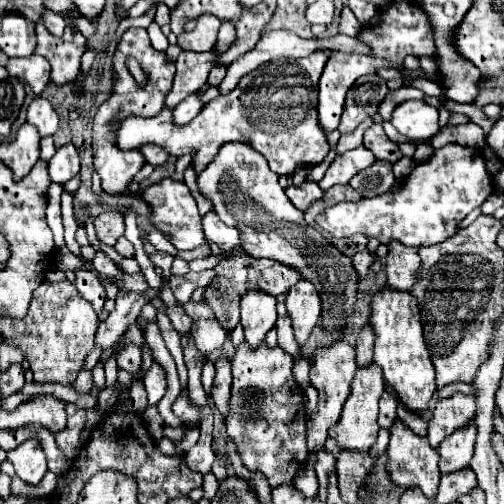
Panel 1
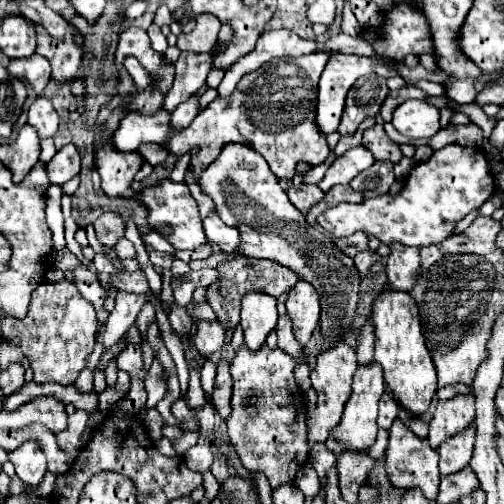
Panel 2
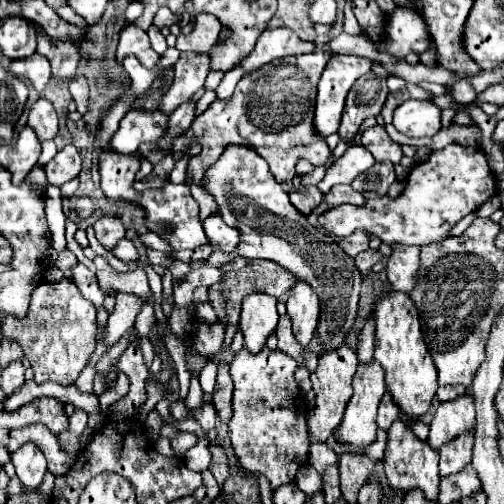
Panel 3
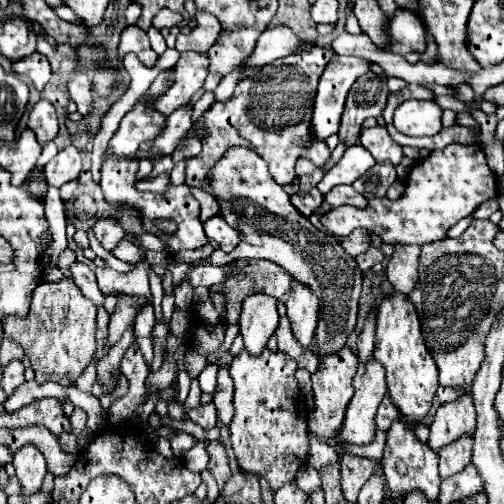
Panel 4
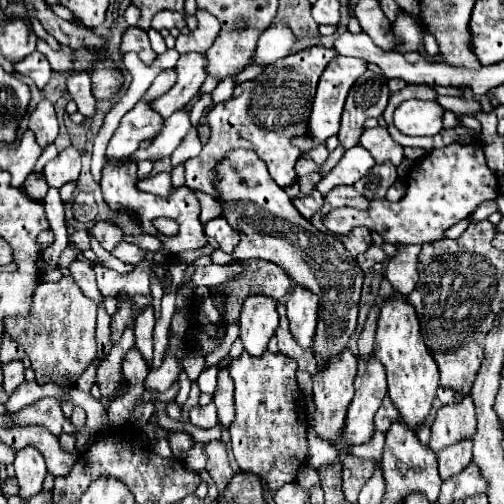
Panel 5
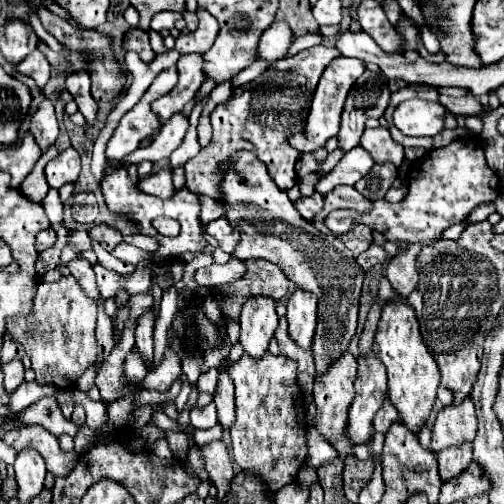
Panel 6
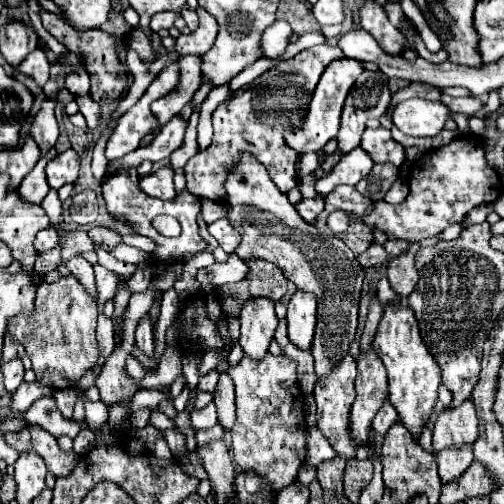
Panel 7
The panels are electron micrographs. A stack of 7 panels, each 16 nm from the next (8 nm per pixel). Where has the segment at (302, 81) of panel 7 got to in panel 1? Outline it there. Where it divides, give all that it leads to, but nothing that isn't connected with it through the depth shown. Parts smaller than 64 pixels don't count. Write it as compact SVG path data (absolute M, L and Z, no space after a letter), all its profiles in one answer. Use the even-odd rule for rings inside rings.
M316 52L306 58L266 62L246 74L232 92L208 102L188 124L176 124L174 112L164 108L154 118L130 116L118 132L120 148L156 144L170 156L192 154L196 172L216 156L220 144L244 142L256 148L278 176L292 176L304 162L322 162L330 150L326 132L318 122L318 78L326 64L326 54Z

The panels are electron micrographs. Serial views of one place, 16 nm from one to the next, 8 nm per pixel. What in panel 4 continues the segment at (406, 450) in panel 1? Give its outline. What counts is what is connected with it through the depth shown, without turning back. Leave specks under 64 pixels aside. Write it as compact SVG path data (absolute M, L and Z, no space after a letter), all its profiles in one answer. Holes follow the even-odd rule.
M396 420L388 430L388 440L386 440L384 458L382 458L382 466L384 466L384 474L386 474L386 482L388 482L386 500L392 500L400 494L408 494L412 490L422 490L426 494L426 498L434 502L438 498L438 488L440 488L436 456L438 454L428 444L424 444L416 438L412 428L408 428L402 420Z

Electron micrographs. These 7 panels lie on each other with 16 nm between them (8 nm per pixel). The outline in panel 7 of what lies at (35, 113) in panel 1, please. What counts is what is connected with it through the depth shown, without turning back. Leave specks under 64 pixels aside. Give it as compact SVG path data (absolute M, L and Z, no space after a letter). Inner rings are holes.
M44 100L38 114L32 118L30 134L34 136L42 154L46 154L56 144L58 122L56 122L56 116L54 116L54 104L50 100Z

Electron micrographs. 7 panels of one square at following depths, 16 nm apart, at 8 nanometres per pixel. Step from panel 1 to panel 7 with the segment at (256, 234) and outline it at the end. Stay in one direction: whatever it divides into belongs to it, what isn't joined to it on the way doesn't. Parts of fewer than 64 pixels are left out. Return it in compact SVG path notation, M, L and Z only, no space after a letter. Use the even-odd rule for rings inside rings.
M242 152L236 168L224 182L224 208L230 224L240 232L242 242L236 248L236 256L264 258L276 264L296 288L314 292L318 296L318 324L312 344L316 376L330 372L332 364L348 352L348 346L358 326L358 300L364 280L364 270L356 262L356 256L336 236L324 236L316 226L302 220L288 196L272 184L264 164L250 152Z

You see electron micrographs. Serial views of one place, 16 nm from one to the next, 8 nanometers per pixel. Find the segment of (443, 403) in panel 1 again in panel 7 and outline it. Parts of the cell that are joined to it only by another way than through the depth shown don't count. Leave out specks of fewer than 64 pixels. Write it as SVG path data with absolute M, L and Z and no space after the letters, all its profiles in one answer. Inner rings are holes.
M464 400L460 406L444 408L432 430L432 448L440 452L450 446L472 444L478 436L478 418L472 400Z

